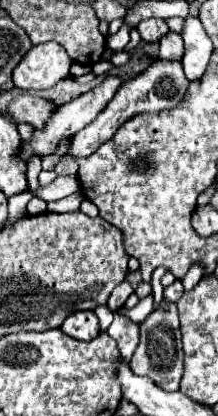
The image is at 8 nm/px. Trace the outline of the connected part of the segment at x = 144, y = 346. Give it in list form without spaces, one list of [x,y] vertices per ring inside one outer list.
[[[162,301],[156,311],[152,311],[144,323],[140,323],[140,345],[130,361],[132,373],[150,377],[160,389],[164,391],[178,391],[180,377],[182,377],[182,335],[178,333],[178,311],[176,305],[170,301]]]

